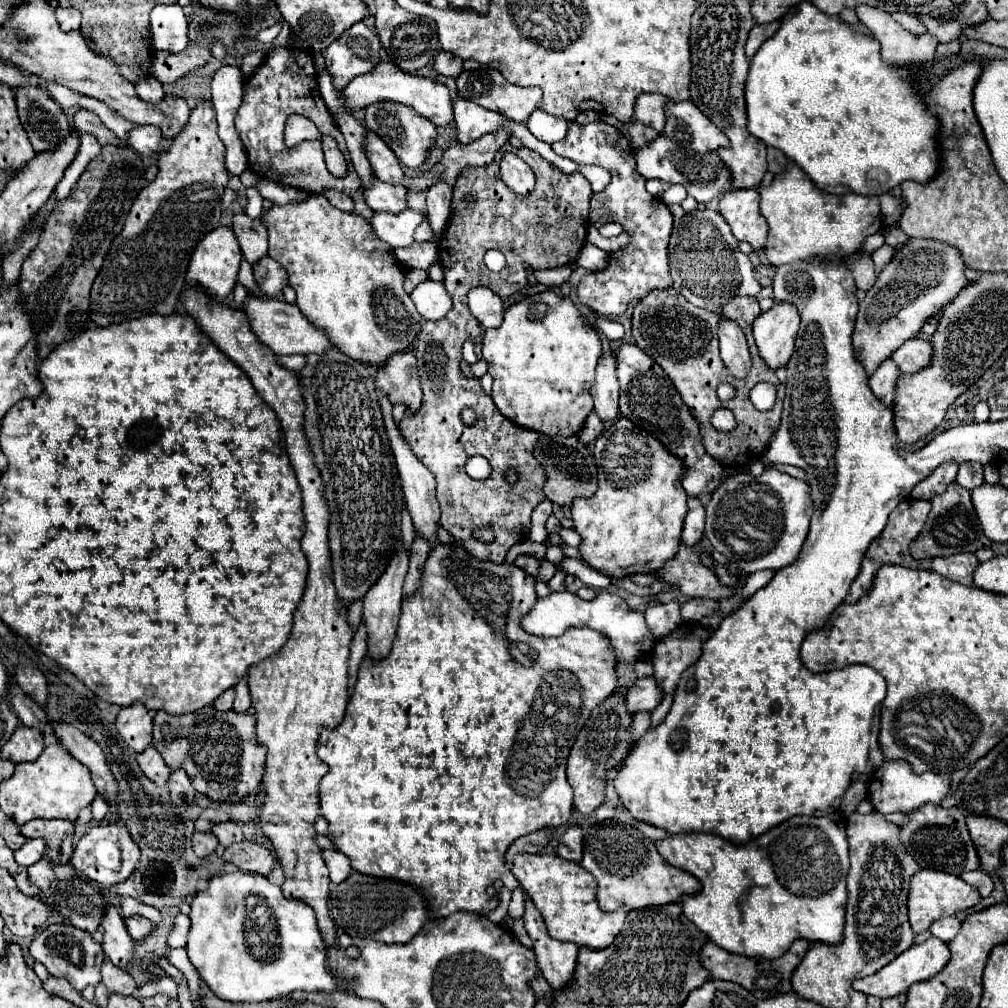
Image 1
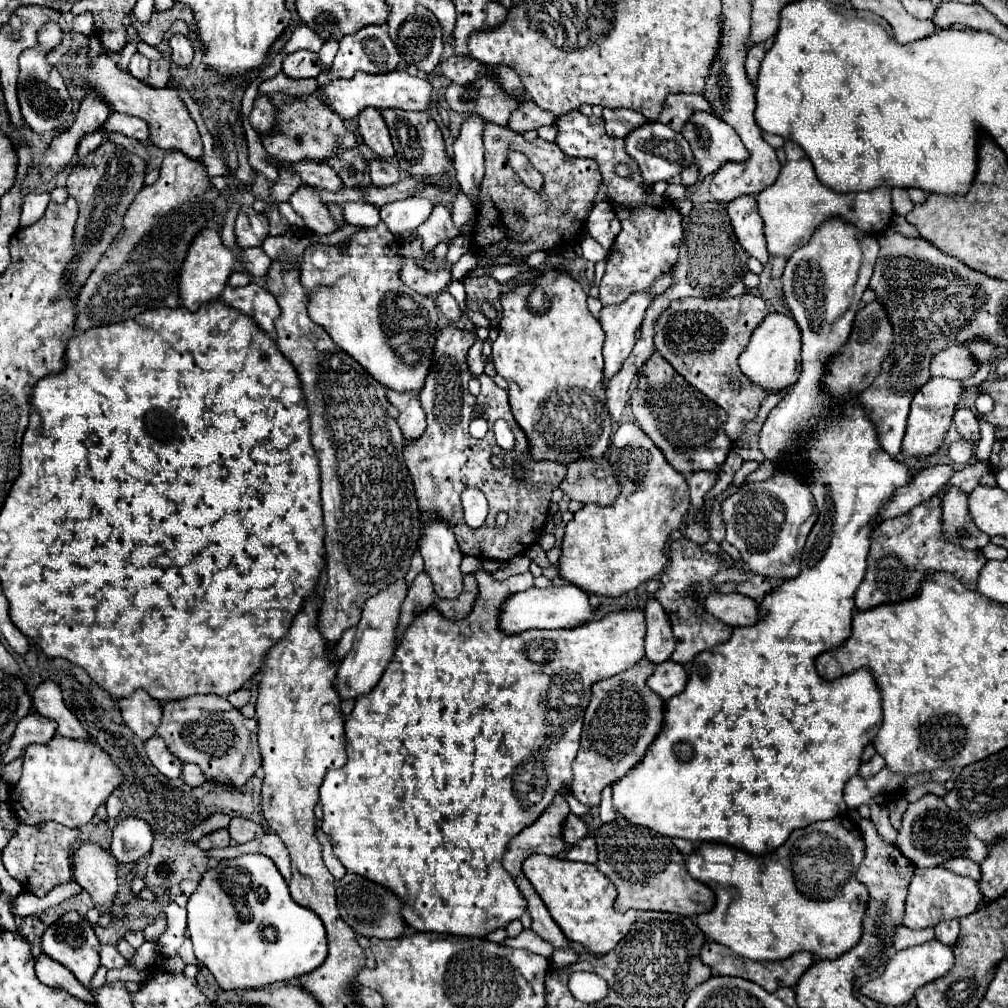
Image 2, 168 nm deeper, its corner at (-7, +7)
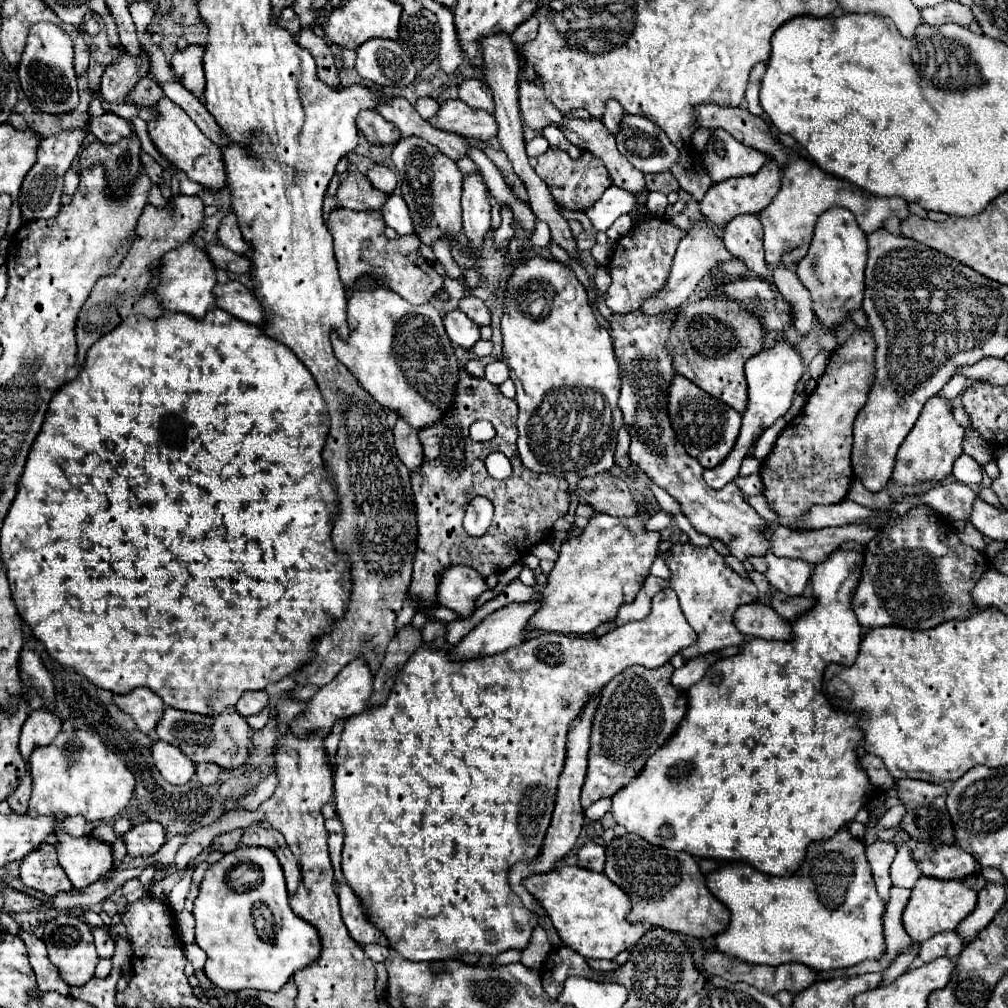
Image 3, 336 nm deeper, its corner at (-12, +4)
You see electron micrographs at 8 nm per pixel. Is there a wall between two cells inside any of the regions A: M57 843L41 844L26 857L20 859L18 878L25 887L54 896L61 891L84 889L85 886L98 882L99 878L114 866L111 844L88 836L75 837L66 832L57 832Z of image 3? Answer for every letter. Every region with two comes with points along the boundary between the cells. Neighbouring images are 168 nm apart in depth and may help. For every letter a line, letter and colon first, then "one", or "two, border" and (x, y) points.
A: two, border (56, 844), (59, 866), (66, 874), (73, 888)

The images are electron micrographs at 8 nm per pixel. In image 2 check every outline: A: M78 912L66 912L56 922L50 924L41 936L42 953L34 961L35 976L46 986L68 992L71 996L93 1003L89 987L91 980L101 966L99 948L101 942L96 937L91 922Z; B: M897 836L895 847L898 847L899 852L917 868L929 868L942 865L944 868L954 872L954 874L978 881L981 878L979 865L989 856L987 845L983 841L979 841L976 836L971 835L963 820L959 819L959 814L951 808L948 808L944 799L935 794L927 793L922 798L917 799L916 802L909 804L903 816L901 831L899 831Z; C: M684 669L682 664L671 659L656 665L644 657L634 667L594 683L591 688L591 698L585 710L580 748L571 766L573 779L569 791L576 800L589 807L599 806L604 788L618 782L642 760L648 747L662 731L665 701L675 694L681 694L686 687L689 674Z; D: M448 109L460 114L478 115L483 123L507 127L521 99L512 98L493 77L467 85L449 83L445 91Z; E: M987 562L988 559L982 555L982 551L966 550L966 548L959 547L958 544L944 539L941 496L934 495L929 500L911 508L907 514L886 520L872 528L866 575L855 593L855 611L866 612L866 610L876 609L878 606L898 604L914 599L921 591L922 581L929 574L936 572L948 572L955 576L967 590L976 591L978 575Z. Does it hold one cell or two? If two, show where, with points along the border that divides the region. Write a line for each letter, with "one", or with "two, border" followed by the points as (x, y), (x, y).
A: two, border (42, 953), (59, 961), (80, 983), (88, 987)
B: two, border (940, 864), (951, 857), (964, 856), (970, 857), (978, 865)
C: two, border (656, 665), (648, 676), (646, 683), (665, 700)
D: one
E: one

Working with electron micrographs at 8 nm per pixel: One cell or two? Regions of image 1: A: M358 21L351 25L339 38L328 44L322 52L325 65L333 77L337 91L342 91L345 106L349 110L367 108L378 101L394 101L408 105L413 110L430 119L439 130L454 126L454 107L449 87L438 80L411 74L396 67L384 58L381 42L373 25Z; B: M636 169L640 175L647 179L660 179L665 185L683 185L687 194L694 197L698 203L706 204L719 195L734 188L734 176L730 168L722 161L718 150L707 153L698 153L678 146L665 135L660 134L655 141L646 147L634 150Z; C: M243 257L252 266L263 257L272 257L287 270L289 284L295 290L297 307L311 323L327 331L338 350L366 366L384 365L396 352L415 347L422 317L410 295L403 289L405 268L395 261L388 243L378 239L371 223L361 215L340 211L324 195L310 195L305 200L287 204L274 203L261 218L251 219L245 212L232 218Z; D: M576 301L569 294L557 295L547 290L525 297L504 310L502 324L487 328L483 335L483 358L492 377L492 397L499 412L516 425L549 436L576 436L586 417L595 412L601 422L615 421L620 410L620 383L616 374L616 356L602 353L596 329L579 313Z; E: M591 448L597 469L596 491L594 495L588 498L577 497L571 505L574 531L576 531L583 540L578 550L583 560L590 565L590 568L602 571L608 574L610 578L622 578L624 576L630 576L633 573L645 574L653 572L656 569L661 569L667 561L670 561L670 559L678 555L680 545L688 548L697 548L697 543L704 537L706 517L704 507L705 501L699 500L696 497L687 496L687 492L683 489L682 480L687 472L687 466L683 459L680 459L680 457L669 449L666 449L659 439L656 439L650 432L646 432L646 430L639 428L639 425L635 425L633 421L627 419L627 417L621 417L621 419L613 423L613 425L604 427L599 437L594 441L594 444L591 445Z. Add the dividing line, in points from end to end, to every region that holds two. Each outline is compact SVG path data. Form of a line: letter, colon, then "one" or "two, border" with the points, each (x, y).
A: two, border (384, 58), (366, 72), (355, 76), (342, 91)
B: one
C: two, border (260, 218), (259, 220), (267, 233), (268, 255)
D: two, border (603, 354), (597, 361), (593, 382), (589, 390), (594, 411)
E: two, border (688, 496), (687, 510), (683, 518), (681, 530), (681, 544)

